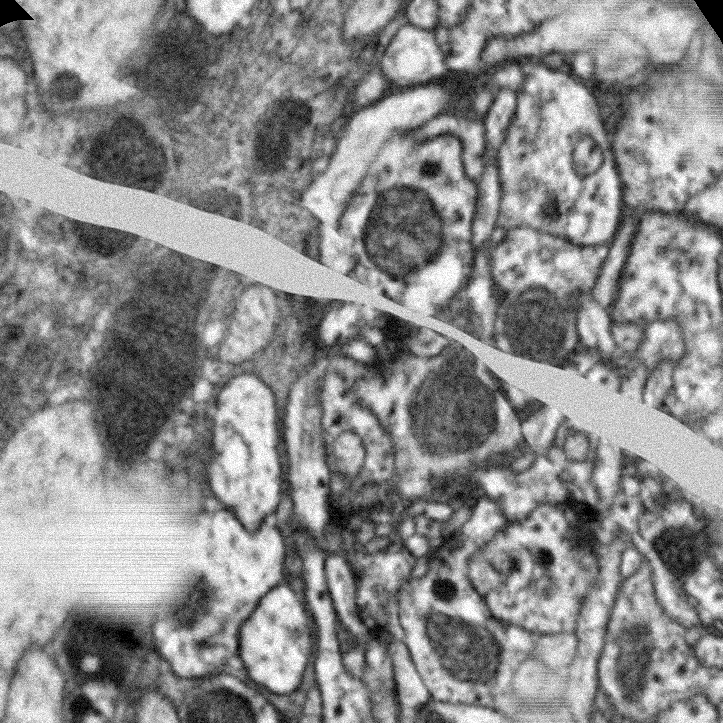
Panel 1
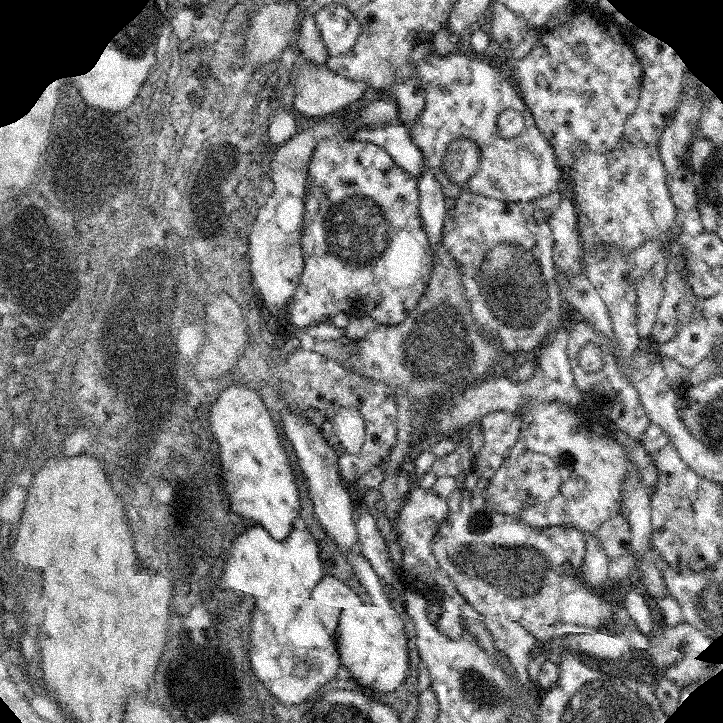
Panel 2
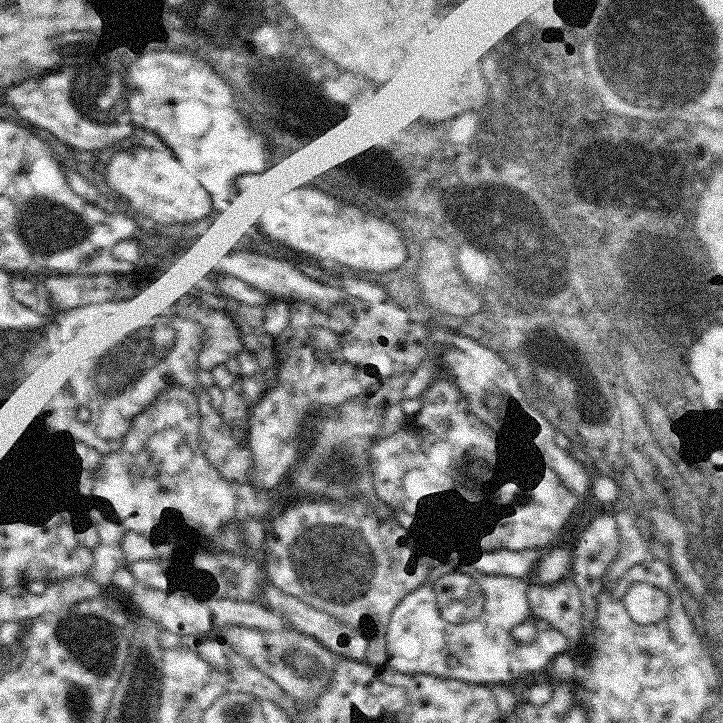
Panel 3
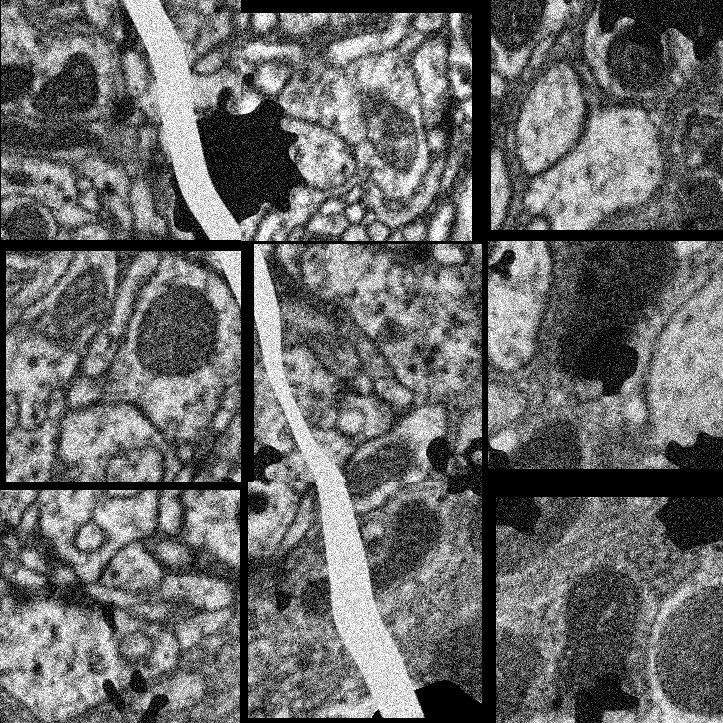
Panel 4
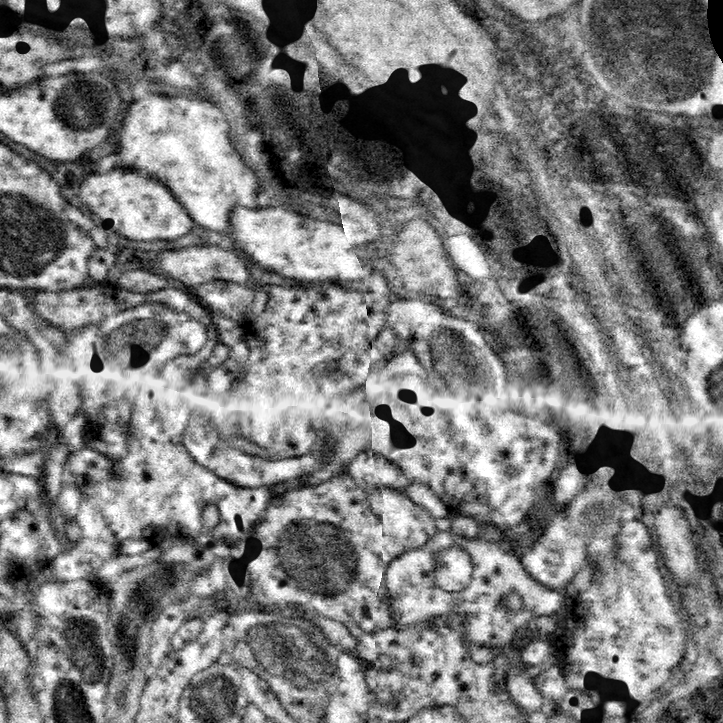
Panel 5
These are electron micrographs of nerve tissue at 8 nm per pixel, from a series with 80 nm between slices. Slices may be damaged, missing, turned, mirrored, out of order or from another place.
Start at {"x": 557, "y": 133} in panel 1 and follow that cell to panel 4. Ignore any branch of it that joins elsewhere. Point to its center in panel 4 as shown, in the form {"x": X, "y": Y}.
{"x": 89, "y": 438}

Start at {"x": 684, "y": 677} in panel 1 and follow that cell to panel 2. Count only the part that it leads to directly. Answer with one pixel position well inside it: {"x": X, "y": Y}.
{"x": 694, "y": 526}

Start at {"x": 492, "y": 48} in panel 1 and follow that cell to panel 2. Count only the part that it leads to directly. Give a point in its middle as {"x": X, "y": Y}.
{"x": 474, "y": 3}

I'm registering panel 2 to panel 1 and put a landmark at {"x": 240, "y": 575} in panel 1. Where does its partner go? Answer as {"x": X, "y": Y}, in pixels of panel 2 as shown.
{"x": 280, "y": 580}

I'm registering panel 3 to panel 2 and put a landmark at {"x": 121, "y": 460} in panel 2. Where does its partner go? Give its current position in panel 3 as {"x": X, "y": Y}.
{"x": 431, "y": 132}

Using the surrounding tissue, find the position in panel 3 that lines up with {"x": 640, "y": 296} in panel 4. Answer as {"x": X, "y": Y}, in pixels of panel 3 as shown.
{"x": 314, "y": 92}

